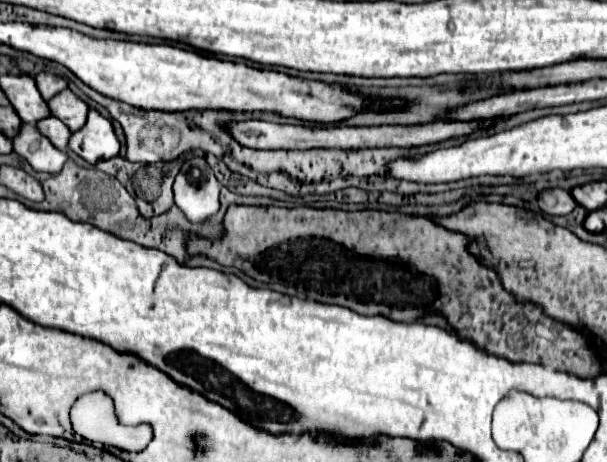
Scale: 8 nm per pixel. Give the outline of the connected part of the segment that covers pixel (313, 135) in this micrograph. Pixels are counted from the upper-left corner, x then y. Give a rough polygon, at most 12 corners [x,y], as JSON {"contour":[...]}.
{"contour":[[228,122],[246,148],[412,148],[488,126]]}

